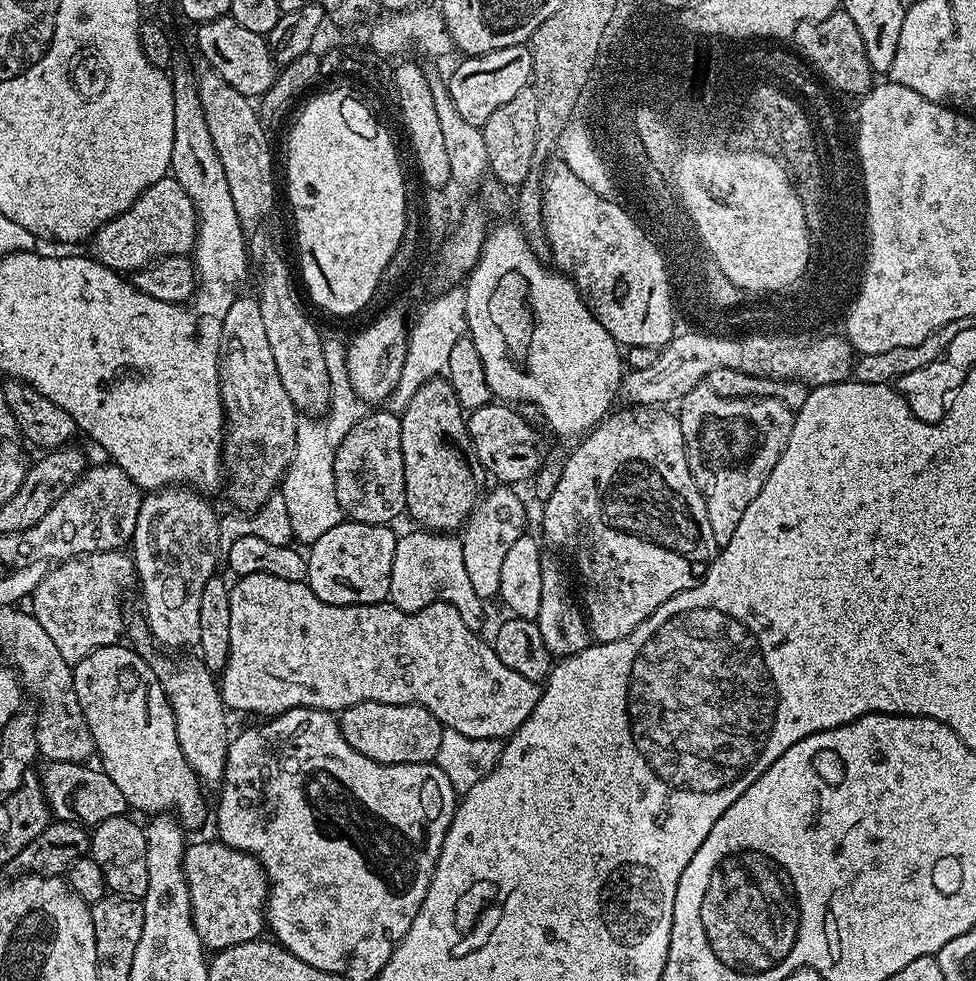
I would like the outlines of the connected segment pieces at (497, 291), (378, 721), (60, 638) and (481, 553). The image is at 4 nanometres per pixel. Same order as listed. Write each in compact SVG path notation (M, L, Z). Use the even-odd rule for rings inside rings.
M509 222L509 224L500 224L491 229L489 231L488 237L484 239L484 245L482 246L482 250L480 251L480 257L478 258L478 262L472 268L472 271L467 273L466 281L468 280L468 284L465 283L463 285L464 289L464 317L466 318L466 322L468 323L468 331L467 335L471 336L472 341L474 342L474 347L478 350L478 358L482 358L482 370L486 370L486 382L490 386L490 390L492 391L493 397L497 401L500 402L511 402L513 405L517 405L520 403L536 403L541 407L542 414L544 415L544 424L547 427L552 427L554 431L557 432L560 436L576 436L575 438L583 437L585 434L592 431L593 428L596 427L597 424L600 423L601 420L604 419L605 416L609 415L612 403L615 402L616 396L618 400L618 393L622 388L622 371L620 372L620 364L622 368L622 348L621 345L617 344L616 339L613 338L612 335L606 330L606 326L602 326L602 322L598 322L598 318L594 318L594 314L589 310L588 303L585 302L583 296L580 295L580 291L576 288L576 284L573 280L568 279L567 276L564 275L563 272L557 270L555 267L549 266L545 261L536 257L534 251L531 250L530 246L527 244L526 238L520 232L519 228L515 223Z
M367 700L343 709L338 719L346 742L350 742L358 754L366 754L366 758L383 764L433 763L445 729L438 718L430 714L430 710L417 704L387 704Z
M127 551L91 552L88 556L76 556L73 560L63 560L61 564L49 567L46 578L42 578L42 582L38 582L32 592L30 611L46 634L53 639L62 658L74 666L94 650L119 643L126 626L126 619L122 614L122 598L124 591L131 584L133 587L135 580L136 563Z
M496 486L493 492L488 492L479 497L475 508L462 529L459 537L462 544L463 561L466 562L467 576L471 585L478 594L478 598L485 602L495 601L500 595L502 586L502 566L510 546L518 542L518 538L526 535L524 523L528 520L528 512L520 501L520 496L515 487Z

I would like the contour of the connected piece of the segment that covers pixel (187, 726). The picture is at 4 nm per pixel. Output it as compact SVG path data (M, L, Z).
M129 623L126 628L126 636L132 639L129 640L131 647L135 648L136 653L146 661L150 670L154 670L154 674L170 702L178 730L178 742L182 746L184 757L190 762L201 785L222 785L230 743L230 731L228 732L230 712L224 707L224 699L220 693L217 677L204 665L199 655L165 654L152 639L147 623L139 623Z

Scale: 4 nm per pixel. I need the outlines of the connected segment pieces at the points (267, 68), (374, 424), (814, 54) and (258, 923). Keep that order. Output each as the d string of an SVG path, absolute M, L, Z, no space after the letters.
M229 15L199 25L195 31L196 44L204 55L203 63L222 74L222 78L226 78L226 82L230 82L230 86L234 86L238 94L259 98L266 90L270 90L270 86L276 81L278 65L265 37L238 26L238 22L234 22L234 18Z
M369 411L342 438L338 450L334 454L334 494L338 494L338 502L342 506L345 517L357 520L363 524L391 525L401 515L405 515L406 502L406 474L402 466L402 426L399 415L392 412Z
M838 10L821 20L802 22L796 27L795 40L800 47L799 55L820 76L824 75L832 83L829 85L835 91L843 92L849 97L860 98L874 87L874 73L866 58L866 46L862 42L862 34L858 34L858 26L854 26L854 18L850 18L848 12Z
M219 838L189 843L184 850L184 873L190 890L194 928L205 949L219 950L250 942L265 931L268 876L251 852L223 844Z

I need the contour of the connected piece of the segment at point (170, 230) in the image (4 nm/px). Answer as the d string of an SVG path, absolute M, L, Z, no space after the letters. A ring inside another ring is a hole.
M169 174L150 185L125 212L102 225L90 237L91 244L92 259L118 273L131 274L164 256L188 256L198 244L198 213L186 190Z

